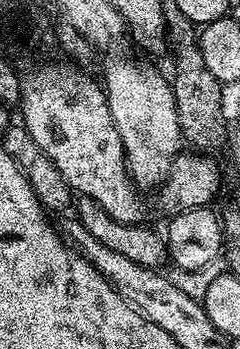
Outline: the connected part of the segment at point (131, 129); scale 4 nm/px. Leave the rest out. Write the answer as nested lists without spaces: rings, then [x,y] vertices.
[[[118,57],[106,65],[106,105],[112,111],[116,131],[120,131],[122,149],[126,152],[126,168],[130,180],[139,190],[161,186],[170,175],[174,158],[183,144],[174,87],[154,69],[145,69],[126,57]]]

